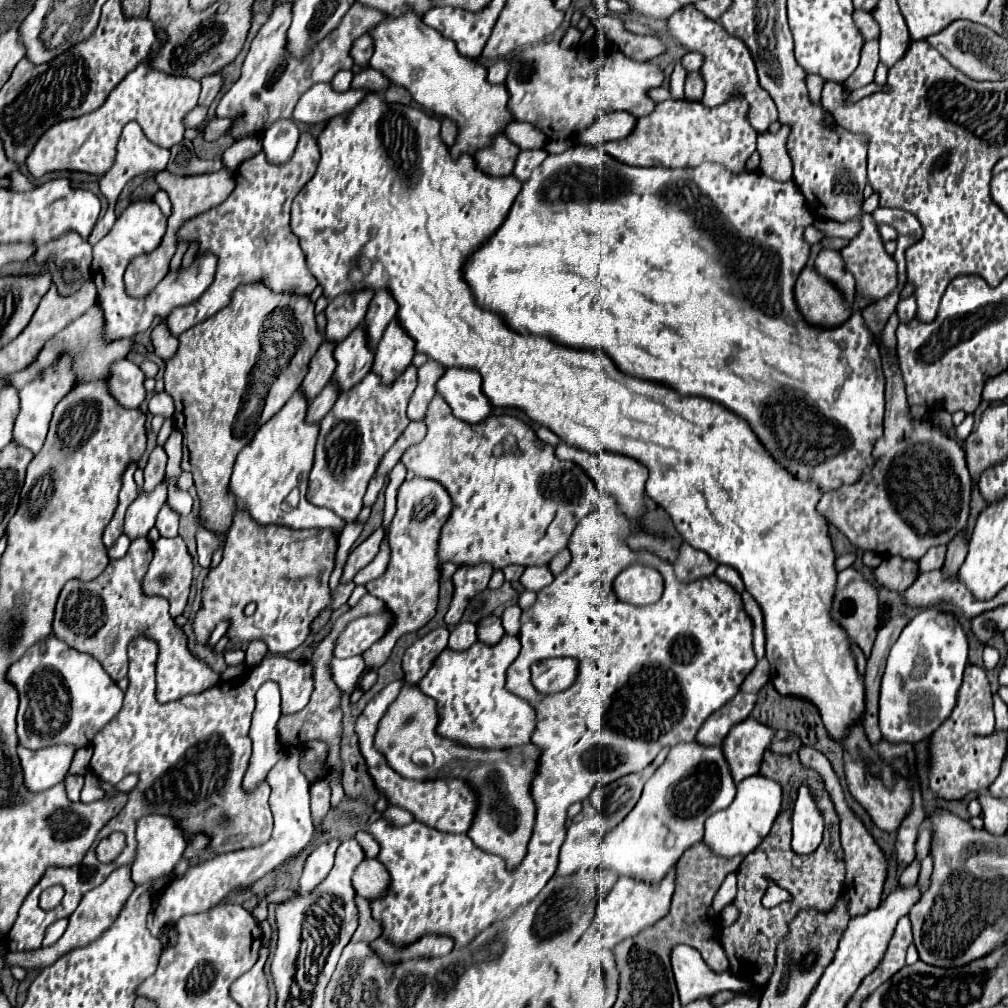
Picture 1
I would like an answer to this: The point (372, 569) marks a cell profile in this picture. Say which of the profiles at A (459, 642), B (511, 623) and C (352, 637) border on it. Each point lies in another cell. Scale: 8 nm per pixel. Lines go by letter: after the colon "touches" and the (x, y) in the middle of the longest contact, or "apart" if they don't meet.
A: apart
B: apart
C: apart

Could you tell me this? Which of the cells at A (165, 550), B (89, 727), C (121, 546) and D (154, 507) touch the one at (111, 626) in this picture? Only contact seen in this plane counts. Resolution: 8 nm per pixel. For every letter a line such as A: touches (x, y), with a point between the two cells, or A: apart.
A: touches (155, 593)
B: touches (85, 653)
C: touches (123, 556)
D: touches (138, 538)

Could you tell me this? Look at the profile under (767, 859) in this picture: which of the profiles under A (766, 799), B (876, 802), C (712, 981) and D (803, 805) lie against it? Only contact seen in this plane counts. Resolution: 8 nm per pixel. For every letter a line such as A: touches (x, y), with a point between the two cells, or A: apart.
A: touches (781, 787)
B: apart
C: touches (743, 979)
D: touches (792, 825)

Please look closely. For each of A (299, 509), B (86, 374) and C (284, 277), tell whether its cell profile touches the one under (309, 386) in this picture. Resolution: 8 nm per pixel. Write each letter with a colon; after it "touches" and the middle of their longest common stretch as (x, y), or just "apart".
A: touches (305, 394)
B: apart
C: apart

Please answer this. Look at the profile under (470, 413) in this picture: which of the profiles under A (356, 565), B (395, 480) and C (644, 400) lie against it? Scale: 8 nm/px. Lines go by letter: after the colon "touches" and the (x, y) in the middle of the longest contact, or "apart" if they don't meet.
A: apart
B: apart
C: touches (482, 381)

